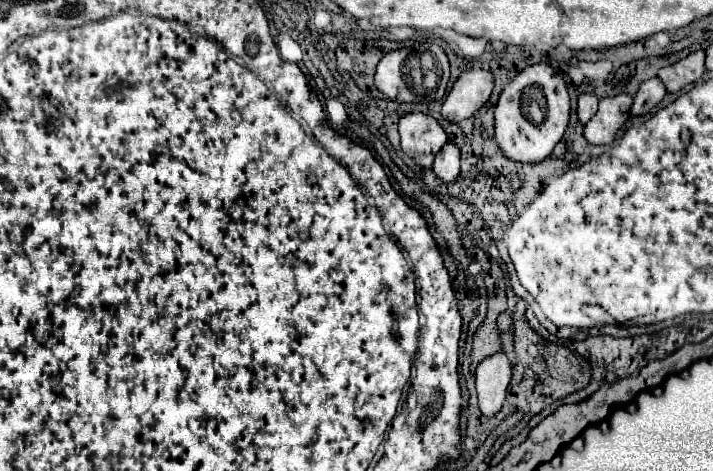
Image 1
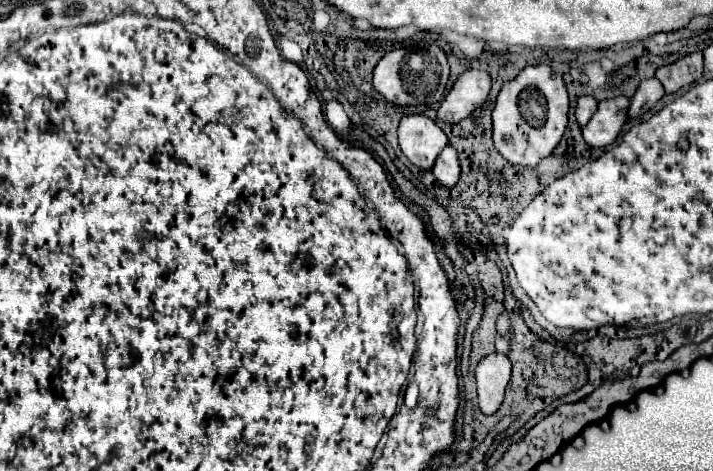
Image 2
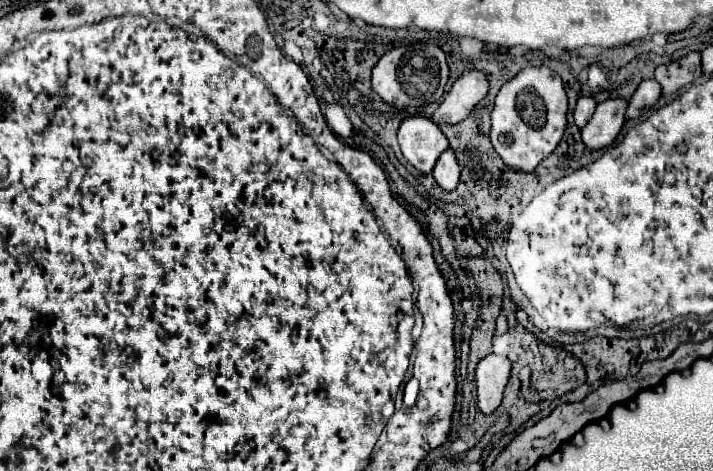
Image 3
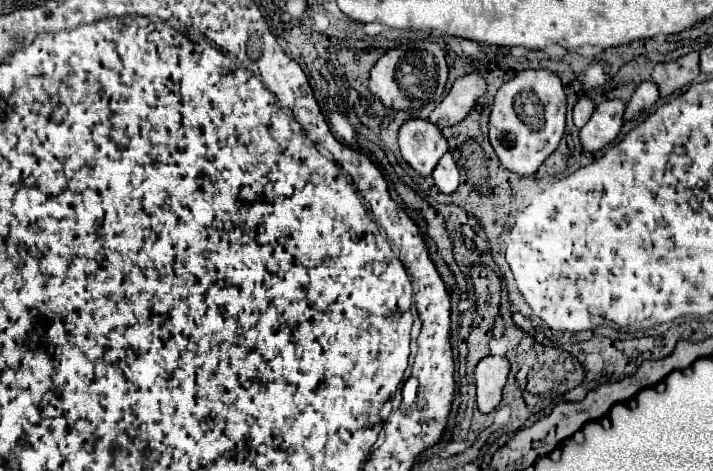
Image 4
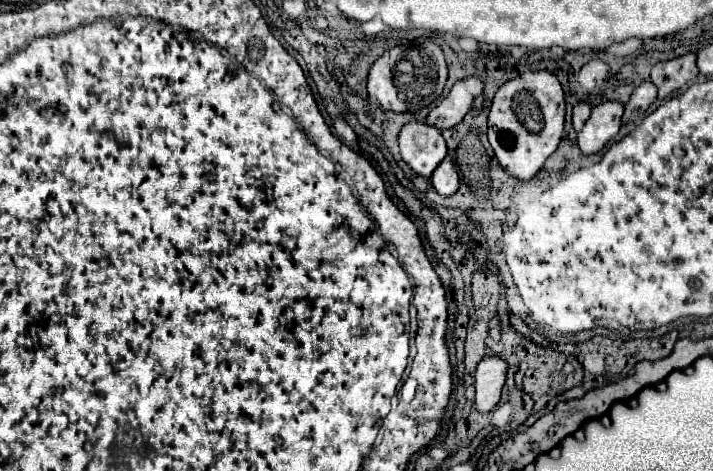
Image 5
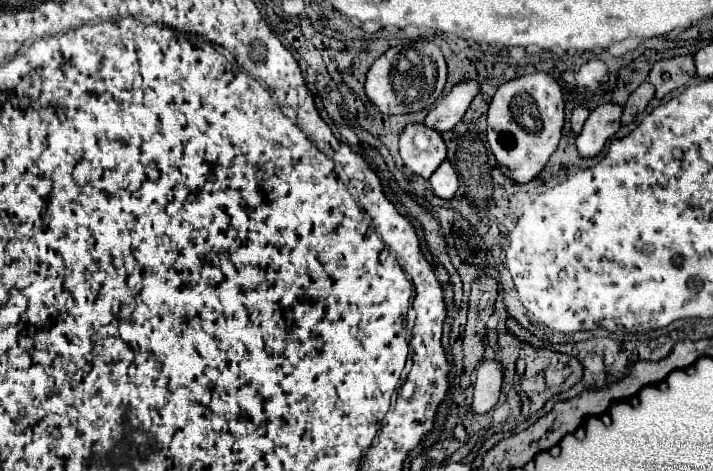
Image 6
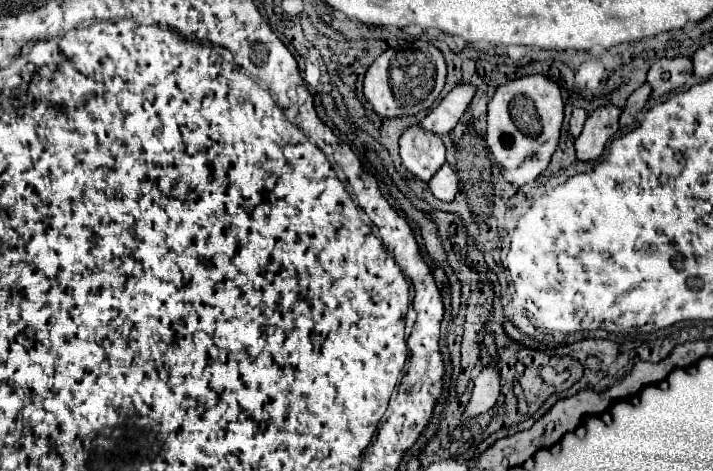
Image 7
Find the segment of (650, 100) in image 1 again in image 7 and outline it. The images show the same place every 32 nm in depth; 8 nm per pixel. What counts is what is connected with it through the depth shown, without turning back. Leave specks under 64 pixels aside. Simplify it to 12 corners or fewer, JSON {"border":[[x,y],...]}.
{"border":[[640,86],[628,98],[620,126],[632,126],[638,120],[650,86]]}

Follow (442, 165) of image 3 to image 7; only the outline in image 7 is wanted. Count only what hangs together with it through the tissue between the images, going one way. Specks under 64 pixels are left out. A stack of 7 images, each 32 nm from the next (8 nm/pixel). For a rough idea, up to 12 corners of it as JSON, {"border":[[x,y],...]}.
{"border":[[448,164],[436,172],[428,188],[442,202],[452,202],[458,176]]}

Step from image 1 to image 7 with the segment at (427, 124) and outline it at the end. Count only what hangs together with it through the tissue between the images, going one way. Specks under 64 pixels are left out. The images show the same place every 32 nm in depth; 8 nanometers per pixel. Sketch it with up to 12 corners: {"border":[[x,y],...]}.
{"border":[[410,126],[400,138],[408,172],[428,182],[446,162],[440,136]]}

